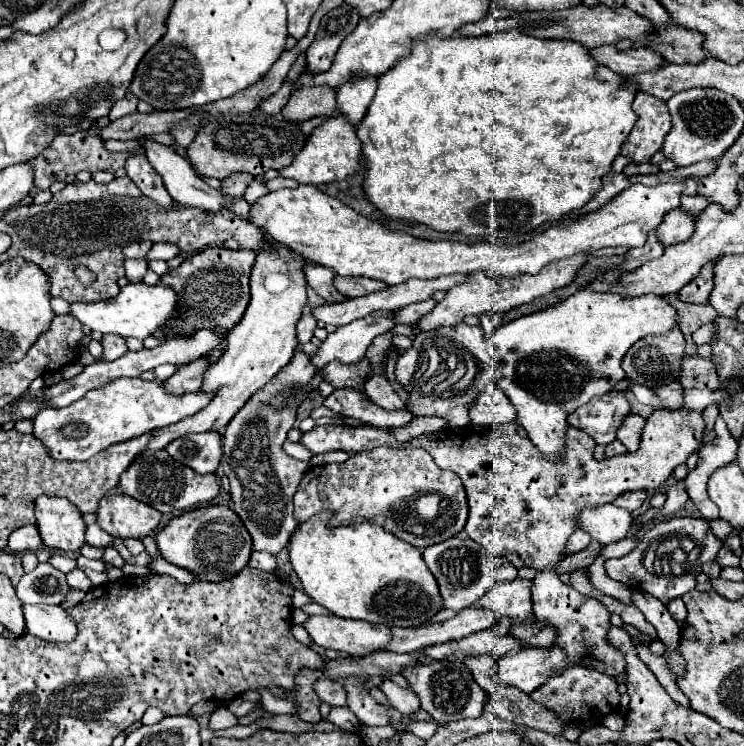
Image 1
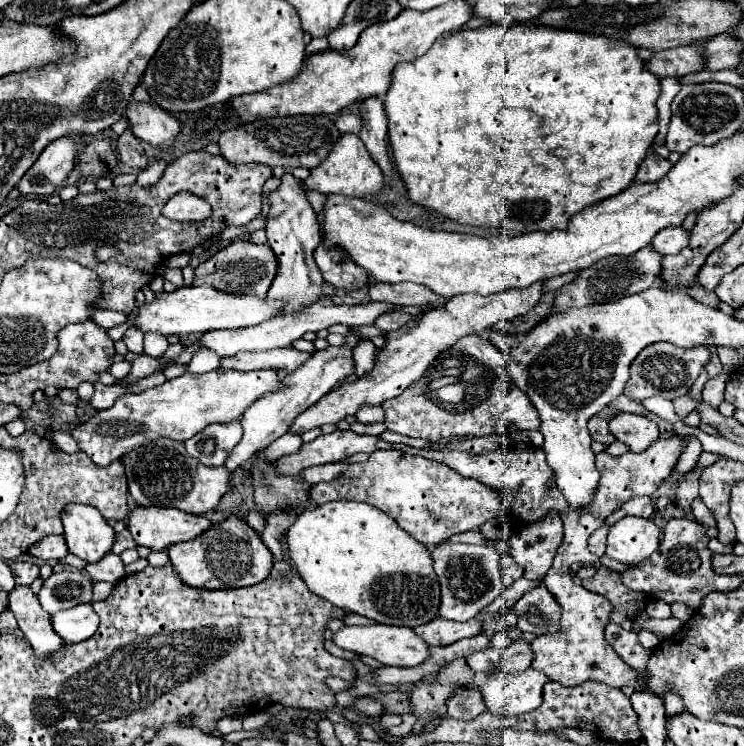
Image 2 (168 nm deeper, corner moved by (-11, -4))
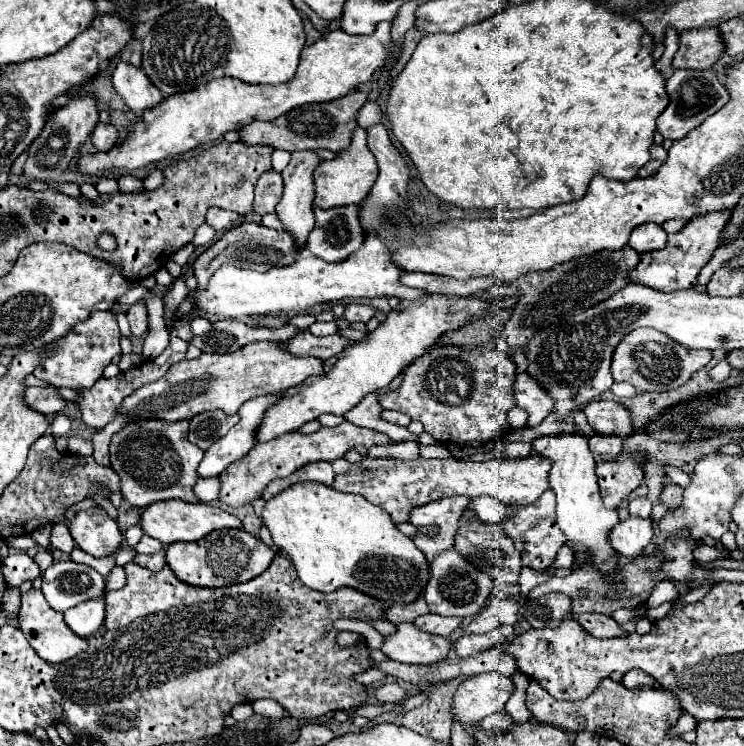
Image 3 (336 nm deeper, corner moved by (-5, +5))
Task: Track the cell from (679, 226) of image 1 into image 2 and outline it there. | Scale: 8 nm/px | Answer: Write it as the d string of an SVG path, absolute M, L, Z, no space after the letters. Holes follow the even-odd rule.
M665 227L653 237L651 245L661 255L675 255L689 245L689 231L683 227Z

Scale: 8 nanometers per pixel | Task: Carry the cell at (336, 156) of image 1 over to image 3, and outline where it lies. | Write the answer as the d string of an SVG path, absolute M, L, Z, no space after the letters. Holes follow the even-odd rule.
M355 128L353 144L339 154L335 160L325 160L317 166L315 172L315 200L313 206L319 208L335 208L347 204L361 204L371 190L371 184L377 180L377 162L375 156L367 148L367 130Z

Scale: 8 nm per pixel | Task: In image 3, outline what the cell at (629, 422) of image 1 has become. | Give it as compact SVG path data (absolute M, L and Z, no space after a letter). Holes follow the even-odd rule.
M589 402L587 406L583 406L583 412L597 434L621 438L633 434L631 416L619 402Z

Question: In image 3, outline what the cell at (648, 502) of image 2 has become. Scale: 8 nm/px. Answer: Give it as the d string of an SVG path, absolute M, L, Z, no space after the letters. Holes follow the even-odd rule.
M635 498L635 500L629 504L629 512L631 512L631 516L649 518L649 516L651 516L651 500L649 500L649 498Z

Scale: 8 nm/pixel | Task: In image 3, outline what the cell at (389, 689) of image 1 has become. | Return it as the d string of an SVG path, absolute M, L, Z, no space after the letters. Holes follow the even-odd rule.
M370 668L369 670L354 676L354 680L361 684L375 684L385 680L385 672L381 672L379 668Z

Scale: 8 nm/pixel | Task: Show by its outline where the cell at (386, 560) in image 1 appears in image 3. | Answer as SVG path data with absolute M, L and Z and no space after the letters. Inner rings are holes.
M299 482L275 494L273 500L269 498L263 506L261 518L269 528L273 542L295 564L301 582L313 590L333 592L335 588L351 586L379 598L381 602L387 602L385 606L391 606L395 602L413 602L429 580L429 564L425 554L409 536L399 532L383 508L371 504L359 494L345 494L321 482Z

